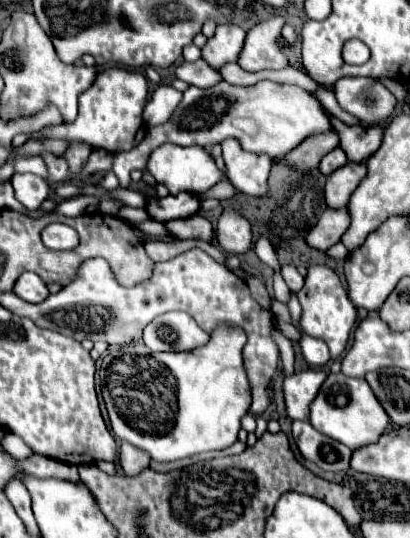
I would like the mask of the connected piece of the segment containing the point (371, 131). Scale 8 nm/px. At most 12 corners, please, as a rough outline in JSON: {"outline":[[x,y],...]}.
{"outline":[[333,127],[349,163],[363,163],[379,149],[381,127]]}

